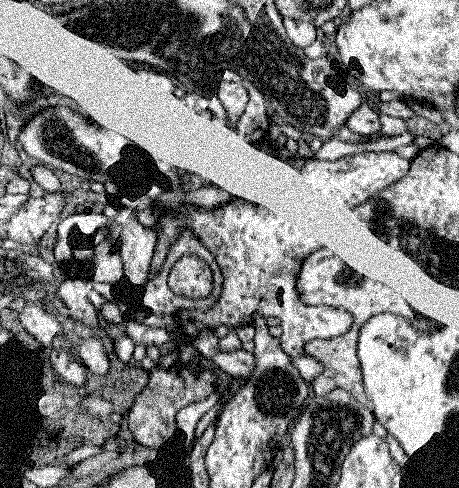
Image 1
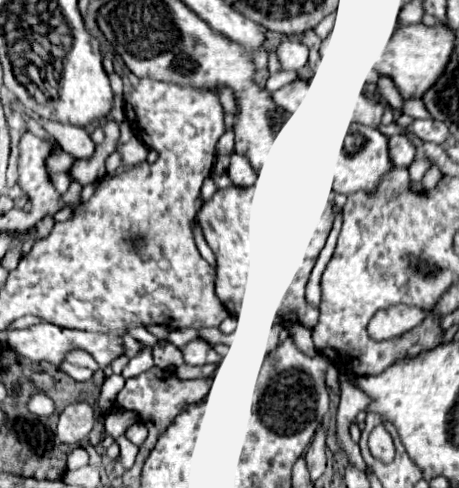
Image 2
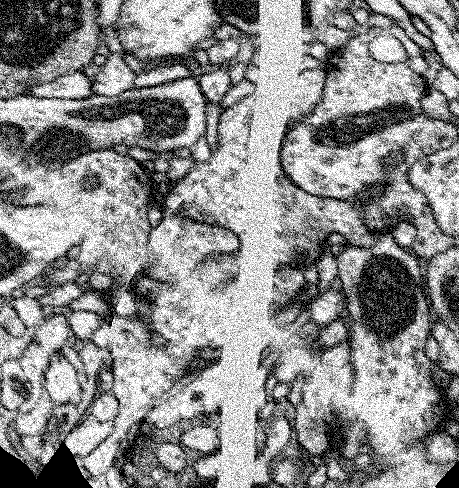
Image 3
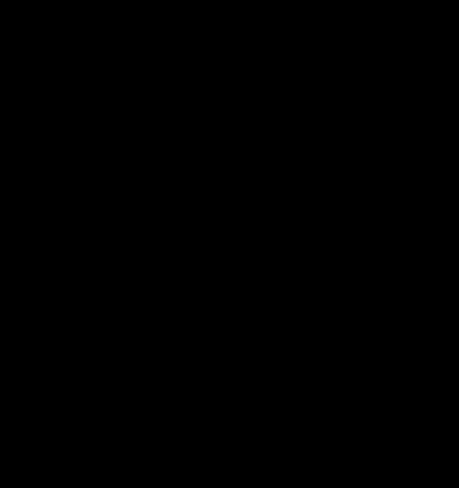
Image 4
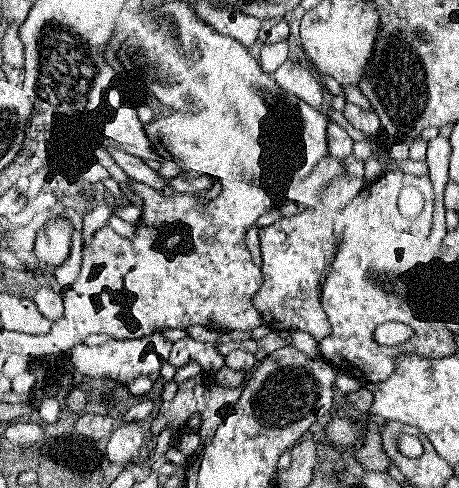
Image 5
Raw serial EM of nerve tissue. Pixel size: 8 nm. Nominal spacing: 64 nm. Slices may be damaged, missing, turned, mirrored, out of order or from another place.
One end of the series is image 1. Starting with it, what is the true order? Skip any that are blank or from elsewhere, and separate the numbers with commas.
1, 3, 5, 2

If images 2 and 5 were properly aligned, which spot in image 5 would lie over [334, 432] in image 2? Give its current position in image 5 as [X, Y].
[340, 426]

